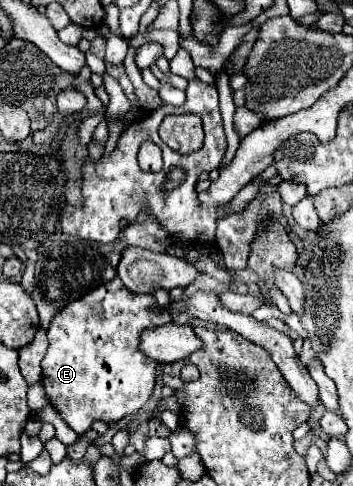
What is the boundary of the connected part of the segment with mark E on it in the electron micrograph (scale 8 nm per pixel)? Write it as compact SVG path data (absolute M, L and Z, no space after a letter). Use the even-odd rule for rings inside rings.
M115 277L113 281L107 281L93 289L91 293L83 295L75 303L69 303L51 321L47 329L49 349L45 359L41 361L43 369L41 383L45 387L49 403L59 411L63 421L77 435L87 433L95 419L103 423L113 423L123 419L125 415L137 413L151 397L155 385L155 371L159 363L155 359L147 359L147 355L139 349L141 333L149 327L159 327L171 321L171 313L151 311L153 305L155 305L153 295L135 295L133 291L127 291L127 287L123 287L119 277Z

